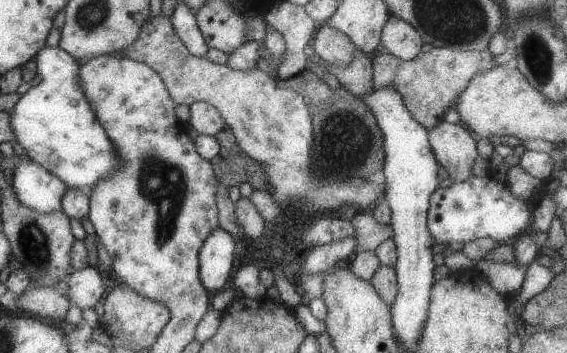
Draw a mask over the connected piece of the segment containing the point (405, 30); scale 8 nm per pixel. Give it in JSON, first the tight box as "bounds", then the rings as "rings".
{"bounds":[379,16,421,60],"rings":[[[389,16],[381,30],[379,47],[400,60],[410,60],[421,53],[420,35],[402,19]]]}

